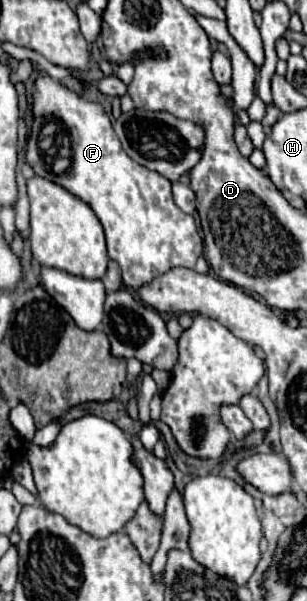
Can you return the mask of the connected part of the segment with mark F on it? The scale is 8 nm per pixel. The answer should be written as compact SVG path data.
M43 74L33 82L31 110L33 110L33 124L25 148L25 158L29 166L35 170L37 176L61 184L65 190L85 200L93 208L93 212L97 214L99 222L105 228L109 258L119 264L123 278L149 276L149 272L167 272L173 266L185 266L185 268L195 266L199 254L203 252L203 240L197 232L193 216L177 208L177 204L171 198L171 182L167 178L147 170L145 166L137 164L127 156L101 104L81 98L61 82Z

